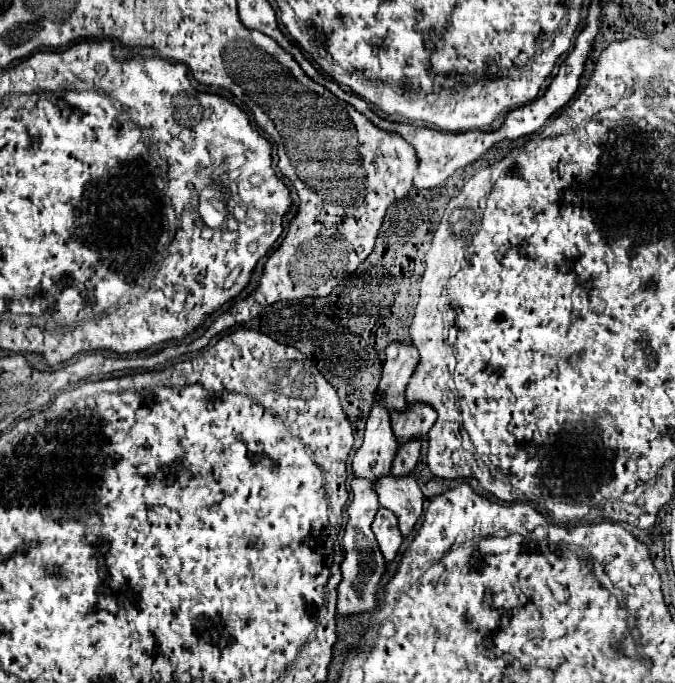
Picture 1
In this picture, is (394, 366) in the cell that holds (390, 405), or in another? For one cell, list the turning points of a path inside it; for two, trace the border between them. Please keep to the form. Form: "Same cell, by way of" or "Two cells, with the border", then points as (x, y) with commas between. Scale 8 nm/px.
Same cell, by way of (393, 386)

